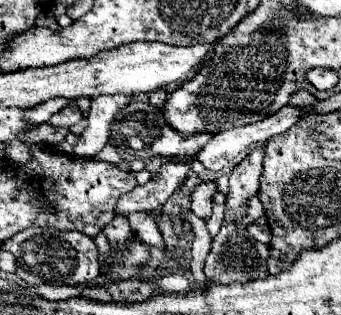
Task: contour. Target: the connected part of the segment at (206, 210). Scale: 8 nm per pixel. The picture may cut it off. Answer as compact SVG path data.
M202 182L198 184L192 194L190 194L190 202L192 202L192 212L202 218L208 220L212 216L212 196L218 192L218 184L216 182Z

